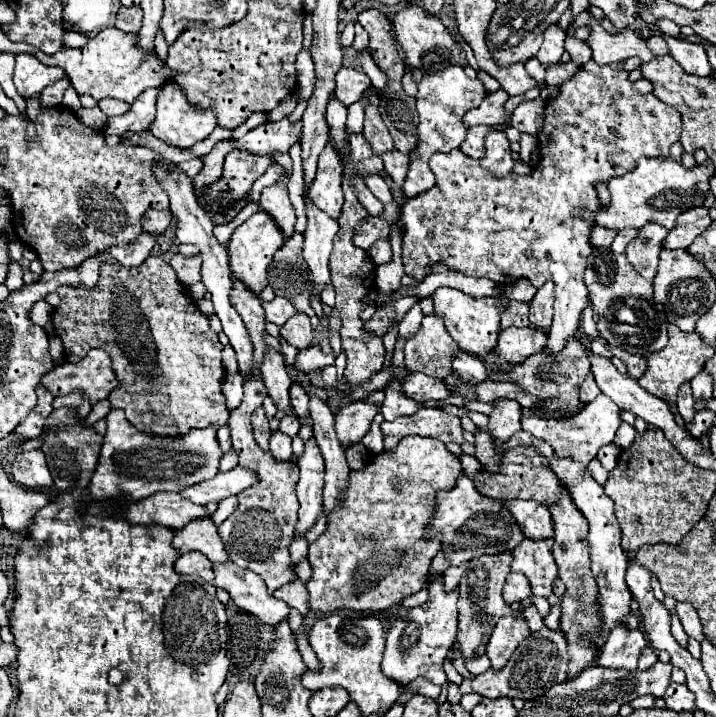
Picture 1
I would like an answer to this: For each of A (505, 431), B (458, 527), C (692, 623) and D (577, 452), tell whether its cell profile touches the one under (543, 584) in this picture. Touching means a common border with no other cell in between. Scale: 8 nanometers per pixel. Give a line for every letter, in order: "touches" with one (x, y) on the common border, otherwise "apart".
A: apart
B: touches (518, 545)
C: apart
D: apart

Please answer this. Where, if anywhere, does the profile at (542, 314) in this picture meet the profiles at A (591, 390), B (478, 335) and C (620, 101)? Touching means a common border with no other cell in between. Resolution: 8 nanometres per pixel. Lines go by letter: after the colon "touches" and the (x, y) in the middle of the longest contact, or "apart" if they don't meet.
A: apart
B: apart
C: touches (554, 300)

